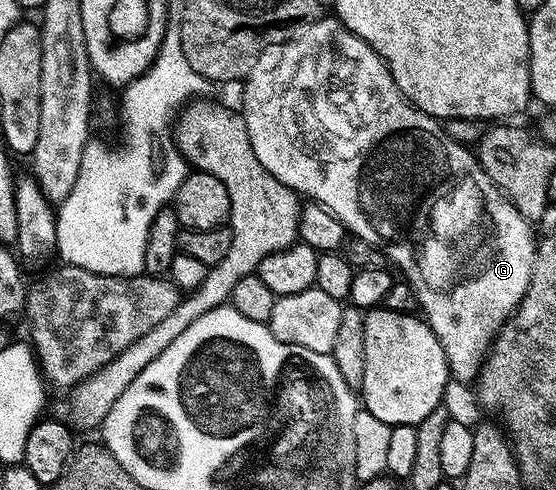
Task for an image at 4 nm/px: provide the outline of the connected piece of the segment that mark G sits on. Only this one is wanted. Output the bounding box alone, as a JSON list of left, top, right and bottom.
[241,18,537,381]

